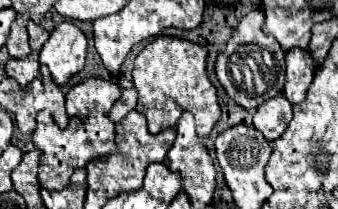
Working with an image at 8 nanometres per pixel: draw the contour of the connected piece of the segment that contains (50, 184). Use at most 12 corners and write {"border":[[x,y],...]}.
{"border":[[91,110],[59,128],[39,112],[39,182],[63,190],[77,168],[117,150],[115,124]]}

